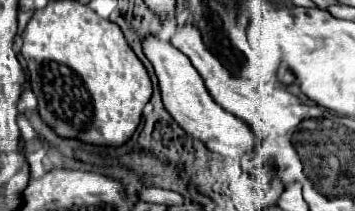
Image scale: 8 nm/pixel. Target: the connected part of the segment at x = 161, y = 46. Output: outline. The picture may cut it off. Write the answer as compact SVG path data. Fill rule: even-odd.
M158 37L144 39L142 47L146 57L154 65L166 111L188 135L202 141L212 153L218 153L222 157L240 159L244 153L256 149L256 135L252 135L252 129L242 119L236 119L236 115L224 111L220 105L214 103L214 99L208 95L204 87L202 77L196 73L196 69L184 53L180 53L168 41L162 41Z

